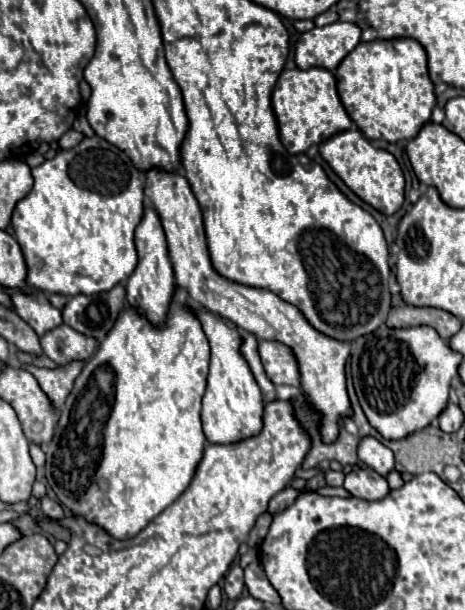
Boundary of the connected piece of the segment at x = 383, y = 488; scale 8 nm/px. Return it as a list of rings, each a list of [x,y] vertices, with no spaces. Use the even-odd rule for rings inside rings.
[[[360,468],[358,472],[348,472],[344,488],[362,500],[380,500],[390,492],[386,478],[376,474],[372,468]]]

